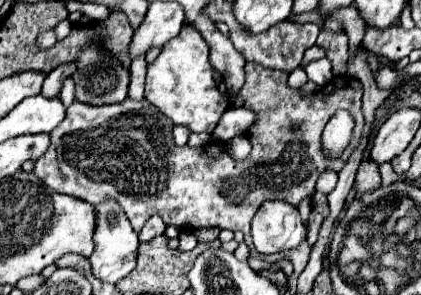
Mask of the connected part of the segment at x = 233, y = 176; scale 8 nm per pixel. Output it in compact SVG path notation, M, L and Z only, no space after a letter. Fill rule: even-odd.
M246 63L246 83L240 95L246 101L246 108L258 115L258 121L249 129L254 131L248 133L252 151L242 161L232 161L232 157L226 155L224 145L216 143L202 147L176 147L172 121L144 99L126 99L102 107L74 101L66 107L62 125L56 125L50 131L50 149L36 161L34 175L50 189L92 205L106 197L116 199L136 233L140 233L152 215L160 215L166 225L176 225L184 231L200 227L240 229L244 231L252 257L266 261L288 259L294 265L294 271L302 273L310 257L308 241L302 241L294 251L262 255L252 243L250 221L266 199L282 199L298 205L314 191L316 179L326 167L332 165L334 171L340 171L346 165L350 153L360 143L364 127L360 111L362 83L354 77L334 77L332 87L328 83L314 95L302 97L298 89L286 85L286 79L288 73L266 69L258 63ZM338 109L346 109L354 117L356 129L348 147L342 151L342 157L332 159L326 157L322 149L322 131Z

